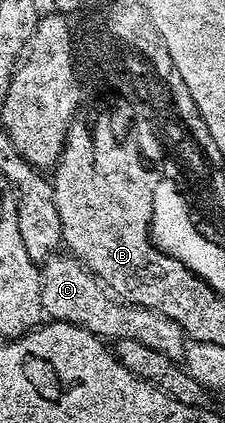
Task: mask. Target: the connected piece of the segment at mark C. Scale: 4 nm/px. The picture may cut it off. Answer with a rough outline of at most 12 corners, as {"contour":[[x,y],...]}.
{"contour":[[74,256],[42,263],[48,319],[107,340],[131,334],[182,359],[185,335],[155,310],[116,300]]}

